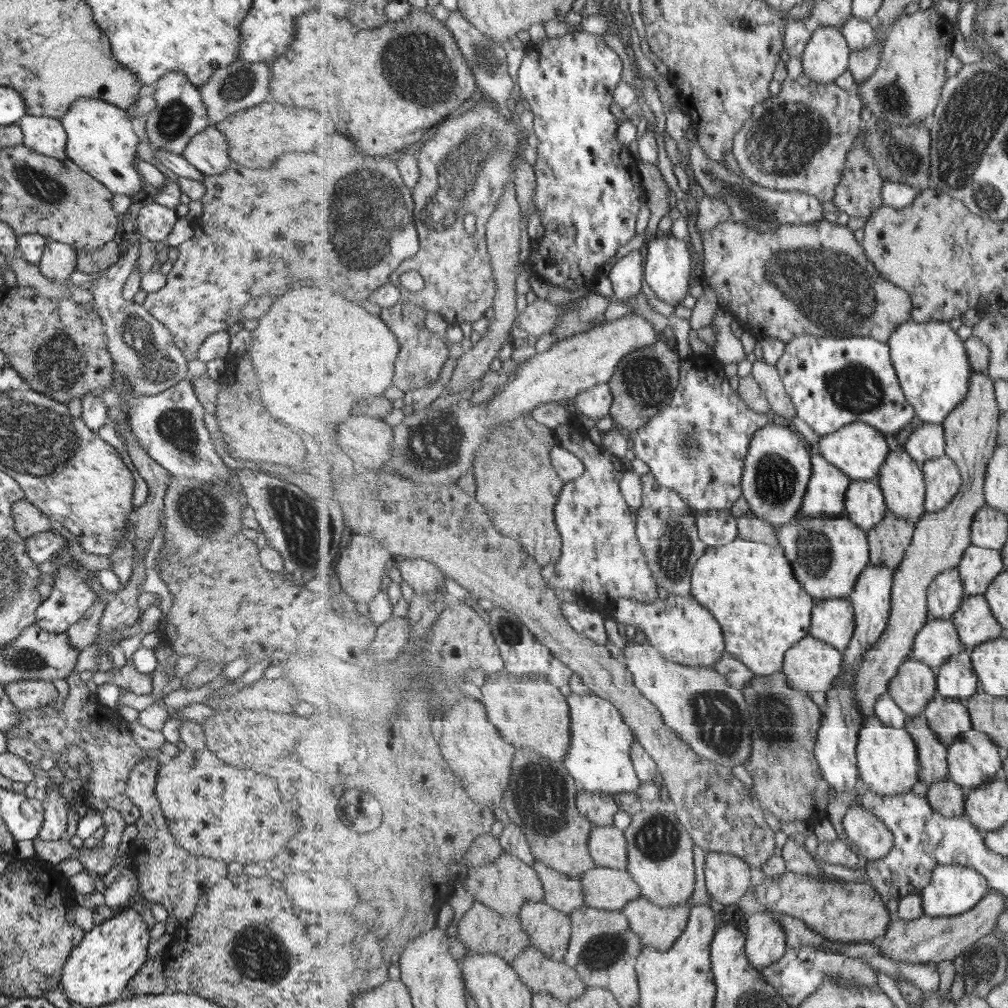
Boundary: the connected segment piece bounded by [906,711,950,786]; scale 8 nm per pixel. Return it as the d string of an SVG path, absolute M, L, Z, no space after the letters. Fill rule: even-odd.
M926 711L916 717L909 717L906 729L910 731L918 746L920 781L928 786L933 786L950 779L948 746L930 727Z

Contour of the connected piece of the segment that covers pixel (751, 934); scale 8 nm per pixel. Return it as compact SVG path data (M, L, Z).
M757 912L744 920L747 932L746 953L760 971L779 962L788 951L786 930L774 912Z

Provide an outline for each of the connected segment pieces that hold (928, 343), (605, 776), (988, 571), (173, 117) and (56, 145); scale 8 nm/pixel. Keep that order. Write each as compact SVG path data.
M908 321L895 330L888 345L903 392L918 418L925 423L942 424L970 392L970 377L974 372L965 342L948 323Z
M572 693L568 703L572 716L572 741L564 763L579 792L615 794L639 790L642 782L632 758L637 736L623 718L622 711L607 699L591 693Z
M971 545L958 565L967 595L984 595L990 584L1006 570L1001 550Z
M170 70L164 74L157 82L150 87L153 92L153 100L155 100L155 108L151 109L146 115L147 119L144 123L145 139L149 141L153 157L158 160L156 152L159 149L169 151L170 153L180 155L187 141L194 135L201 132L207 125L206 110L203 108L198 87L193 86L182 72Z
M25 113L17 122L22 132L22 144L33 152L65 159L66 132L59 119Z

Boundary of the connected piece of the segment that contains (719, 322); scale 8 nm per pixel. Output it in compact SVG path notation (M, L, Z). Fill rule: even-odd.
M717 309L717 317L711 323L711 328L715 329L714 353L716 358L725 365L737 365L747 358L741 340L731 332L731 322L736 320L736 316L729 310Z

